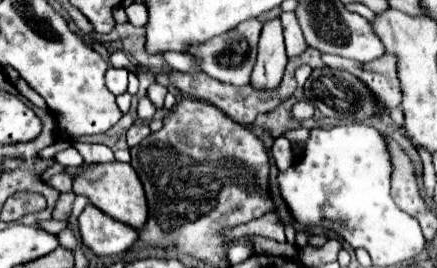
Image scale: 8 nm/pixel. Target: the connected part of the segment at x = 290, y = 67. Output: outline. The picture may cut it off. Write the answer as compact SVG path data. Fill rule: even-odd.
M308 48L304 54L296 56L296 58L288 58L288 64L286 64L286 70L284 70L284 76L282 76L282 84L278 86L278 92L258 92L258 88L254 88L252 84L246 84L242 88L238 86L230 86L230 84L222 84L220 80L214 80L212 76L204 76L204 72L168 72L168 74L158 74L156 76L156 82L164 86L176 86L178 90L194 96L194 98L200 98L208 104L214 104L216 108L220 108L224 114L228 114L236 124L242 124L242 126L248 126L256 120L258 114L262 112L272 112L276 110L284 100L288 100L294 90L296 90L296 78L294 78L294 70L302 64L308 64L312 68L322 68L326 64L322 64L322 58L320 58L320 52L318 50L312 50Z

